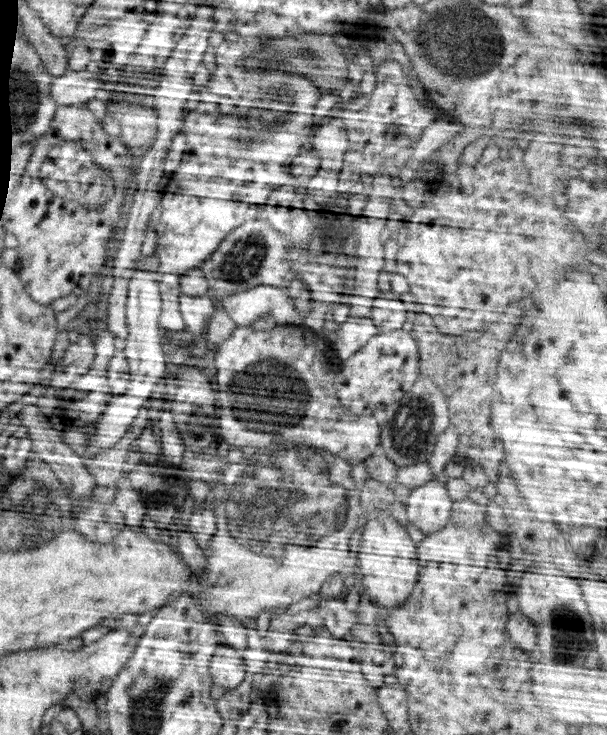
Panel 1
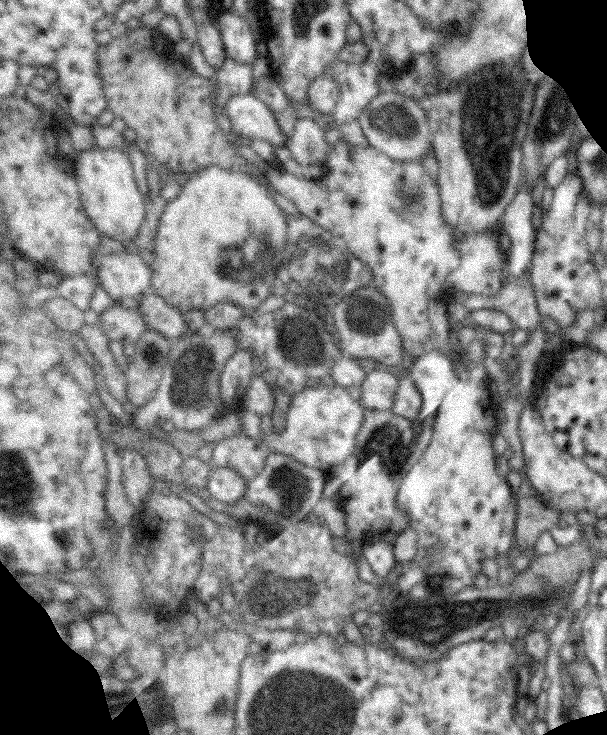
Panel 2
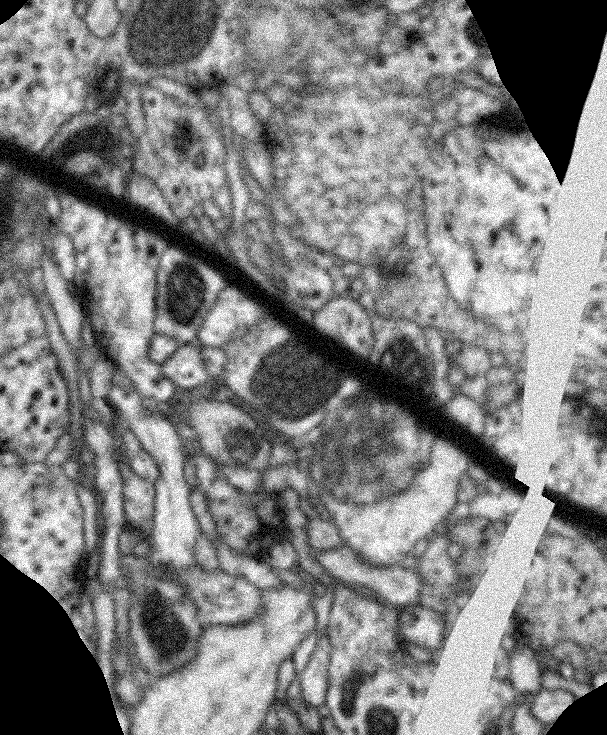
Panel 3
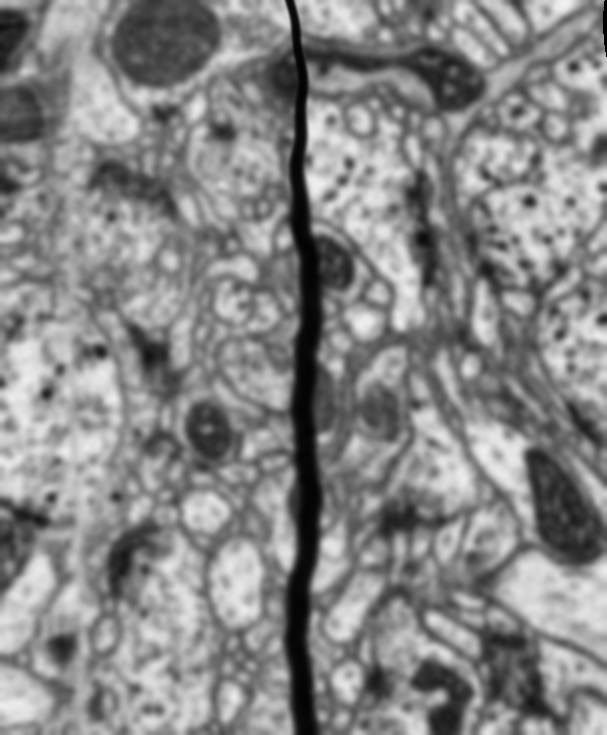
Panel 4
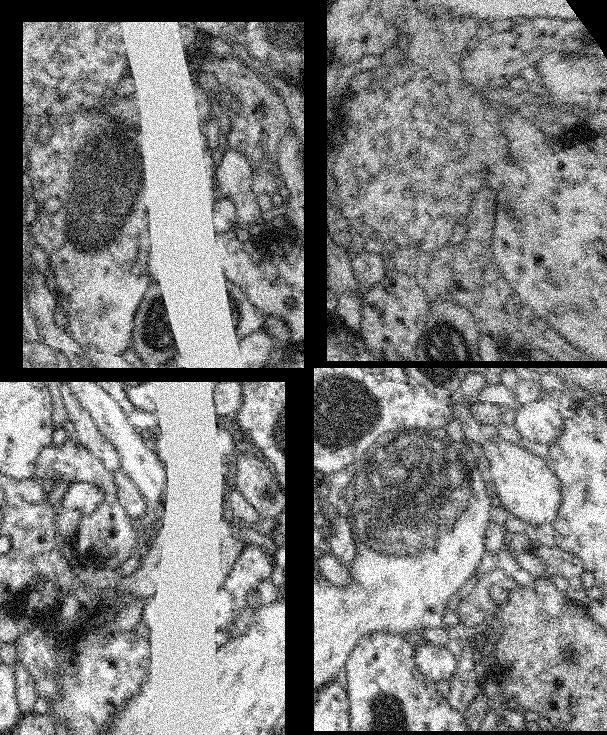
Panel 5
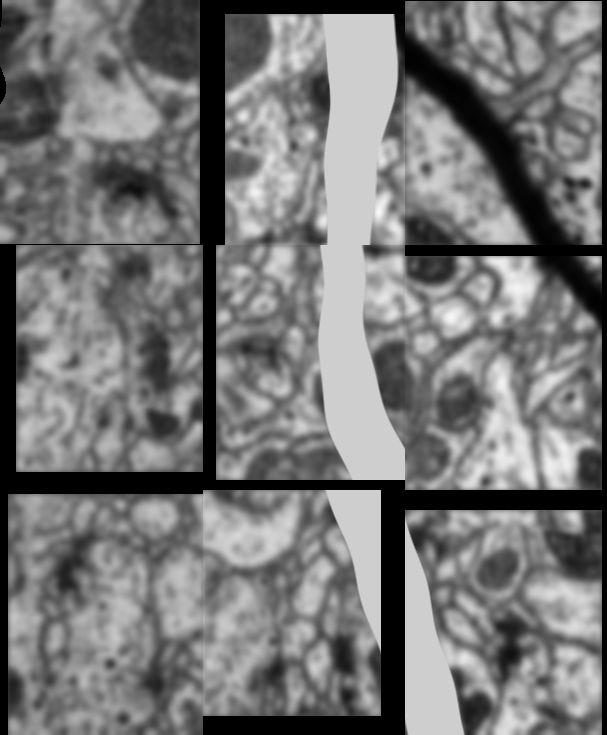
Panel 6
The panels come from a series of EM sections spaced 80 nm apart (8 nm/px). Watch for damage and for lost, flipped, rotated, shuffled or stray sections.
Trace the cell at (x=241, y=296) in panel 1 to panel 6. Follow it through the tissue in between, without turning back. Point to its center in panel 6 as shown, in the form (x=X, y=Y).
(x=390, y=288)

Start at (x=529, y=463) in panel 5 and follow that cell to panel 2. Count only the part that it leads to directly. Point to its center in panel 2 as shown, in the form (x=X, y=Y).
(x=111, y=201)

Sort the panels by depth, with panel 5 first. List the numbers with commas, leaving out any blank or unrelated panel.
5, 1, 3, 4, 6, 2

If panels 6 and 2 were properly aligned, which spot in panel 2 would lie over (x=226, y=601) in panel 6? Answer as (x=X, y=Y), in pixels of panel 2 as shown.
(x=175, y=145)

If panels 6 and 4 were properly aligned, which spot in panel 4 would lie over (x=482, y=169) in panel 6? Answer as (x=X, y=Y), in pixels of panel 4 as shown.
(x=377, y=195)

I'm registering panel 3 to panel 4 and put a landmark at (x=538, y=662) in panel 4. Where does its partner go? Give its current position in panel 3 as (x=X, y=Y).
(x=281, y=731)

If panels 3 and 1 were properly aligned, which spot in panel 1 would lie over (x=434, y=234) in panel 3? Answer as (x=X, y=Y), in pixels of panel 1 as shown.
(x=512, y=349)

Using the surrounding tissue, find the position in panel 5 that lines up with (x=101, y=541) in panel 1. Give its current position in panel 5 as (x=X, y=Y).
(x=246, y=639)

